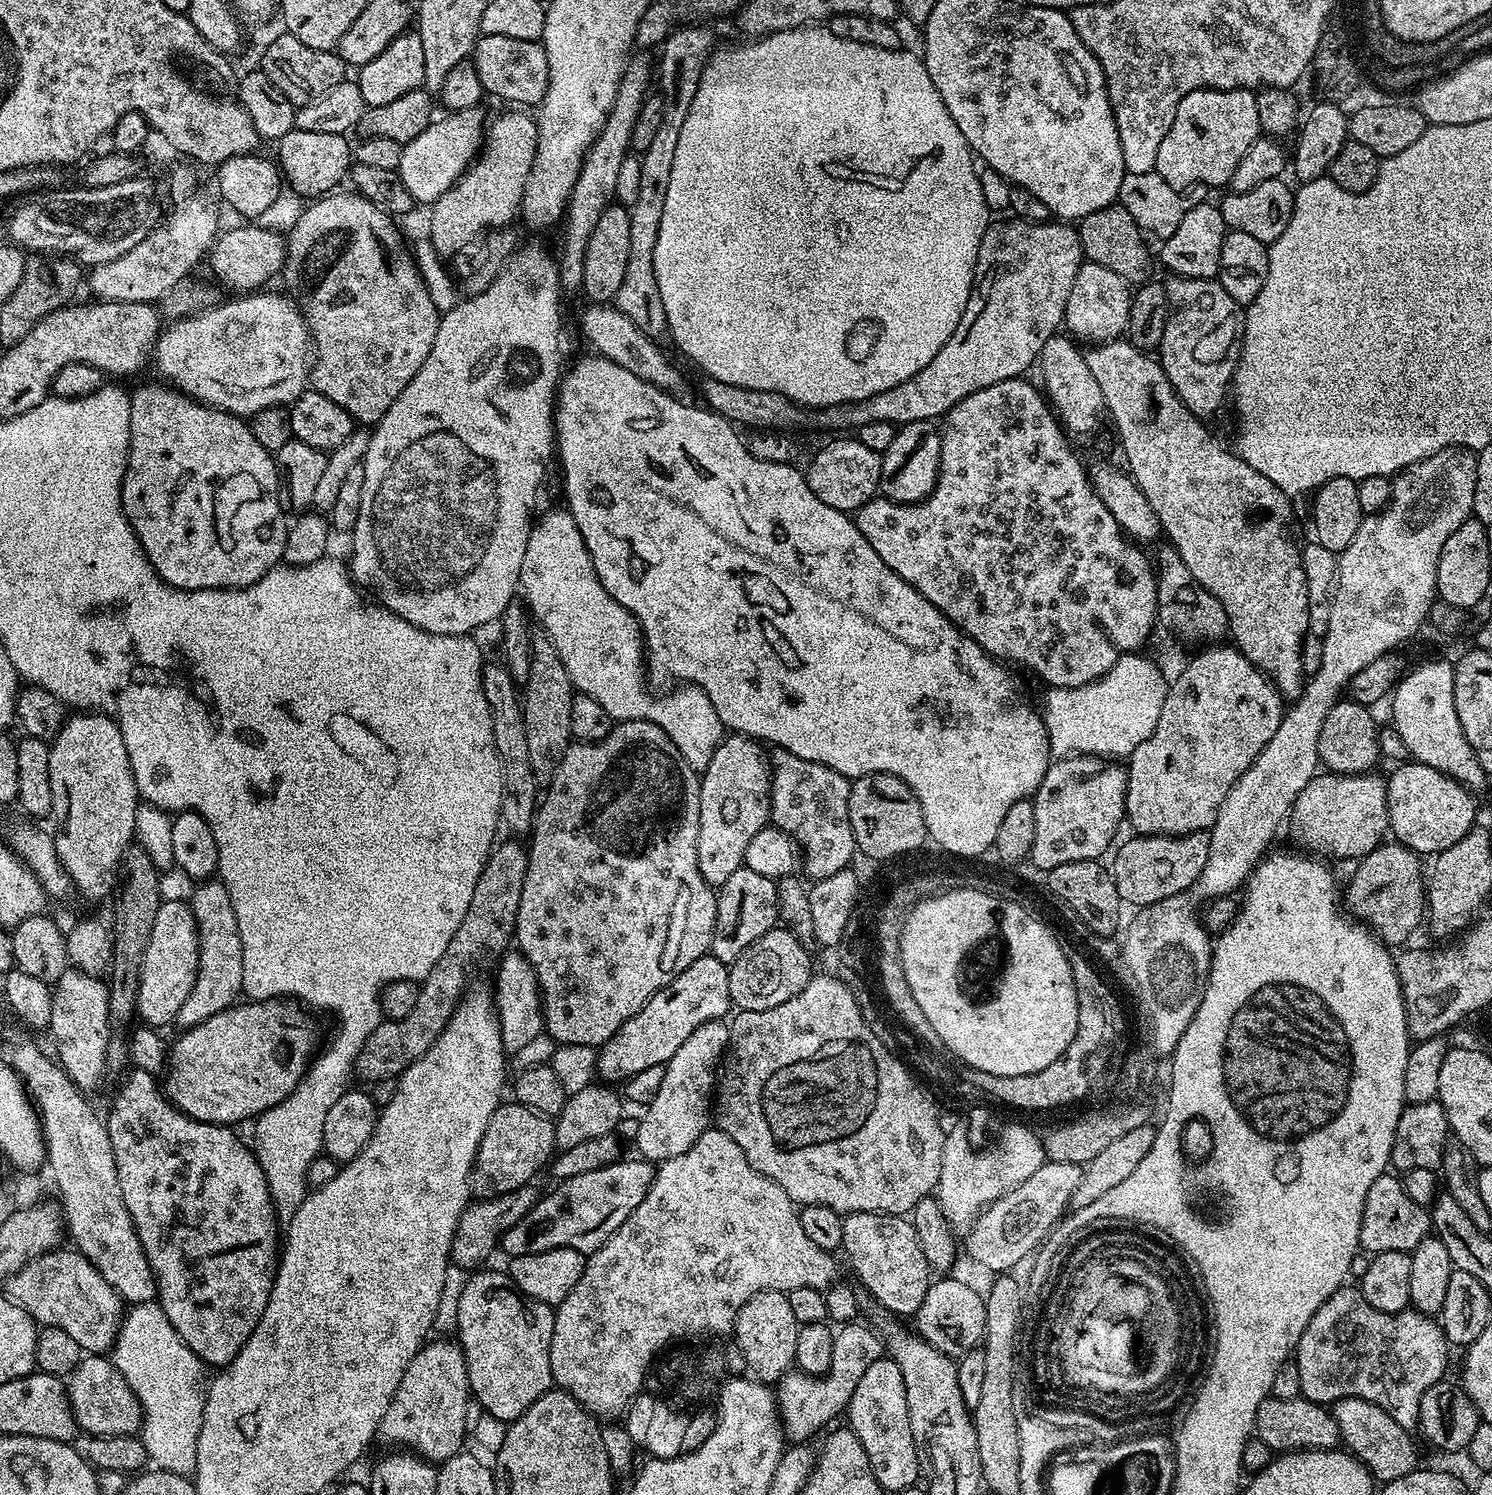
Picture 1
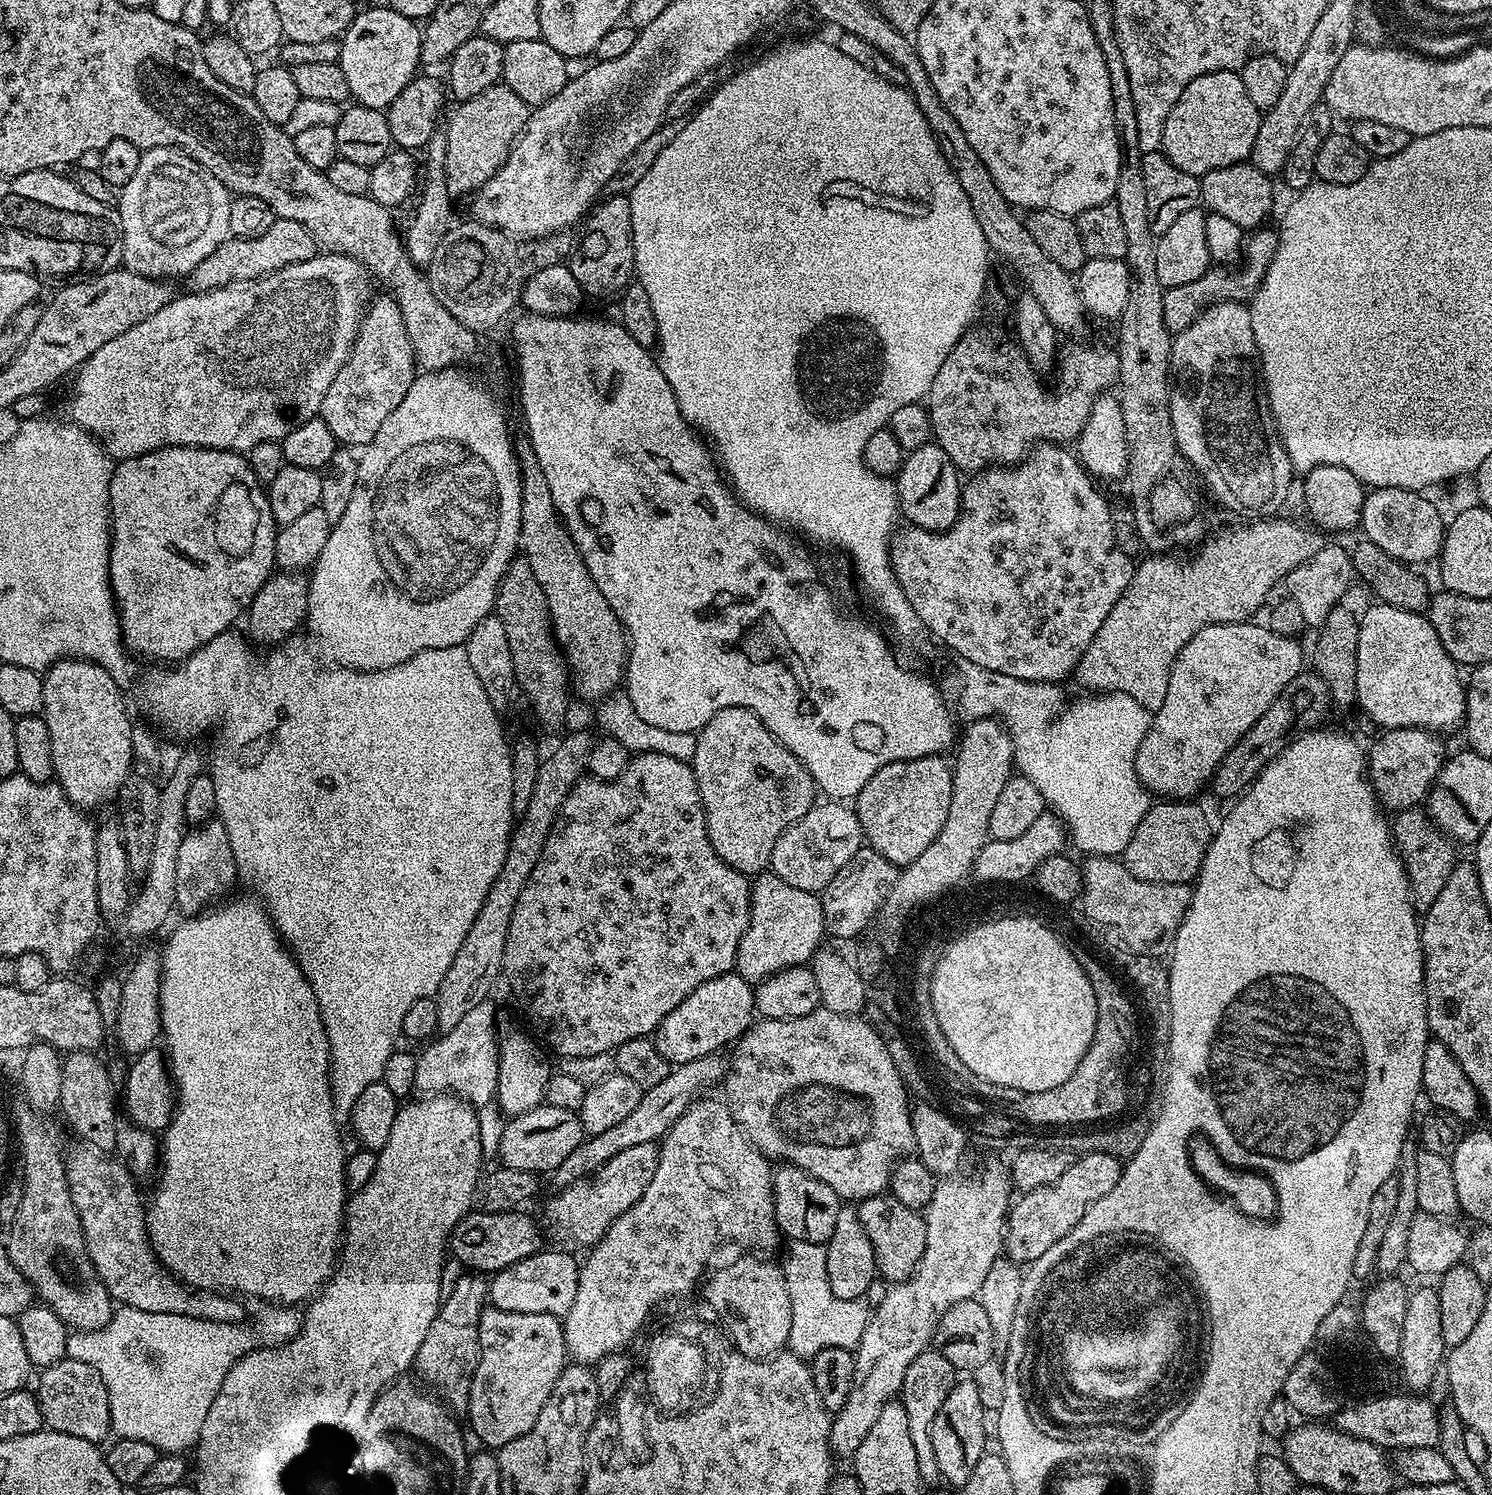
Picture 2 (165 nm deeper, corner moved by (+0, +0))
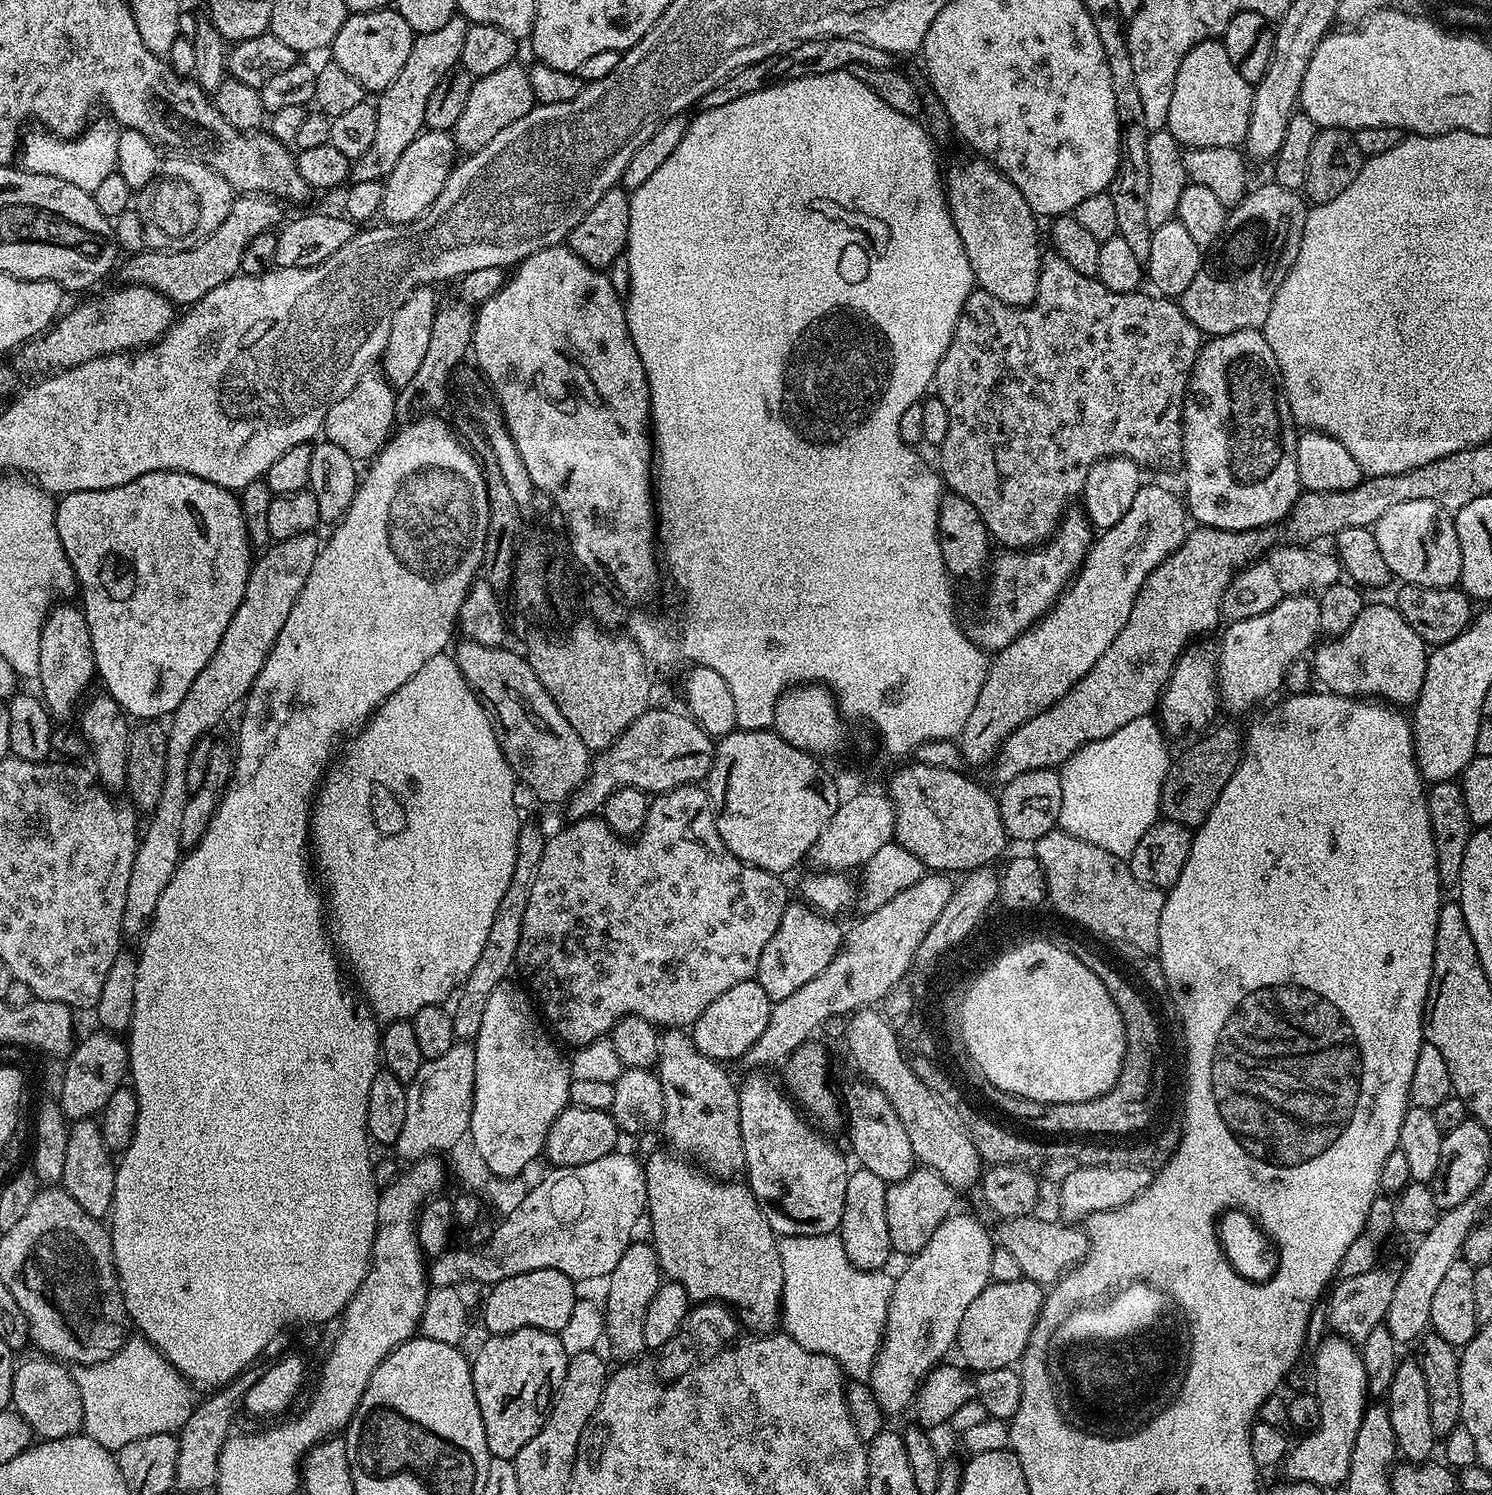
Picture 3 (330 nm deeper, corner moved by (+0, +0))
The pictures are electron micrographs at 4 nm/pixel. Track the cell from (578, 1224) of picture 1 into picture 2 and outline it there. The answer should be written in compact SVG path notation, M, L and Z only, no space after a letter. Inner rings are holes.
M487 1210L469 1211L452 1228L450 1252L457 1256L465 1269L477 1270L482 1274L501 1272L506 1266L532 1255L532 1232L520 1214L510 1212L490 1212Z

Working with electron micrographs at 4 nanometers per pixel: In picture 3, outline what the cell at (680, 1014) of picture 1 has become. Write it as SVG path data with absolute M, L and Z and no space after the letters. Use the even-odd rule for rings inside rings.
M754 978L746 982L738 982L738 986L730 986L722 998L714 998L706 1010L690 1026L692 1045L706 1058L717 1062L739 1061L762 1038L762 1030L766 1030L766 1022L770 1022L774 1001L768 997L766 990Z

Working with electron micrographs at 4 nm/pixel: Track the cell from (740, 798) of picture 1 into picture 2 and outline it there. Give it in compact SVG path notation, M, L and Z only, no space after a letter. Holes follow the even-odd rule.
M748 708L718 710L718 714L695 733L695 738L696 749L690 763L698 782L710 842L723 864L728 864L739 875L759 877L771 865L774 846L780 835L817 803L816 783L806 766L774 738L774 734L770 734L770 730L766 730L764 723Z

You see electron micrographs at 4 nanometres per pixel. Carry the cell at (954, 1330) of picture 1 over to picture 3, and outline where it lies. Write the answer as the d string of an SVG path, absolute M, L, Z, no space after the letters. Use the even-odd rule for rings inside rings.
M1021 1278L1005 1284L989 1282L982 1294L970 1302L968 1315L960 1323L958 1352L960 1348L961 1354L968 1356L972 1347L980 1351L977 1356L969 1358L967 1367L979 1371L1013 1367L1028 1345L1028 1335L1040 1314L1040 1305L1044 1303L1045 1295L1045 1289L1032 1280Z

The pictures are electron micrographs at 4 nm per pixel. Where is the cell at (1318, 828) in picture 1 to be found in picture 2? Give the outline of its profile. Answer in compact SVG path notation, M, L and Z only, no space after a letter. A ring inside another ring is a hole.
M1389 728L1379 734L1372 749L1369 747L1366 752L1368 778L1377 800L1392 814L1423 805L1446 759L1444 744L1440 741L1443 739L1427 728Z

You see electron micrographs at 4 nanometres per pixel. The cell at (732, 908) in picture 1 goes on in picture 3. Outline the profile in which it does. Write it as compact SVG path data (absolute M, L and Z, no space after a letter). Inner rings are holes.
M789 903L788 909L782 914L782 922L778 922L778 930L774 930L774 938L770 938L770 942L766 942L766 950L762 950L754 977L772 1001L790 998L794 990L806 986L810 978L818 978L818 974L830 966L830 962L840 952L840 945L844 943L844 932L836 923L835 919L808 904Z

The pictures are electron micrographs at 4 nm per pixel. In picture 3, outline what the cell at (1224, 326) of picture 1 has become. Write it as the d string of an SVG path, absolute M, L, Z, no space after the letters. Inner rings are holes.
M1251 328L1250 330L1238 330L1225 336L1211 337L1201 347L1198 358L1192 367L1192 374L1188 377L1188 393L1184 397L1184 437L1182 438L1182 468L1184 472L1184 484L1188 487L1186 495L1186 508L1196 519L1197 525L1205 528L1216 528L1227 532L1245 532L1251 528L1267 528L1276 526L1283 521L1296 505L1297 498L1302 491L1298 478L1298 462L1296 461L1296 442L1298 439L1298 425L1292 416L1288 400L1282 391L1280 379L1280 367L1274 358L1274 350L1270 350L1270 342L1266 342L1263 331Z

